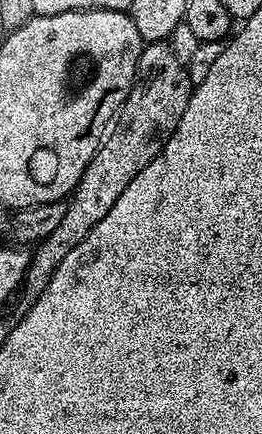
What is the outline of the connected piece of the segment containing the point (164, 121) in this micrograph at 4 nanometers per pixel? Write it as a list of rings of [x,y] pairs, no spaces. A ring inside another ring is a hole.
[[[168,42],[145,43],[137,62],[137,80],[125,98],[125,104],[115,120],[111,133],[106,134],[97,156],[87,165],[83,177],[77,182],[77,188],[68,196],[67,213],[61,225],[52,230],[51,235],[36,244],[32,252],[29,268],[25,270],[25,279],[16,296],[18,312],[24,313],[47,289],[47,281],[59,269],[59,261],[79,245],[111,213],[111,205],[119,201],[123,189],[151,165],[151,161],[163,149],[163,145],[175,133],[183,109],[187,109],[189,95],[193,92],[194,80],[189,80],[186,64],[179,61],[169,47]],[[37,250],[37,251],[36,251]],[[21,295],[21,296],[20,296]]]

